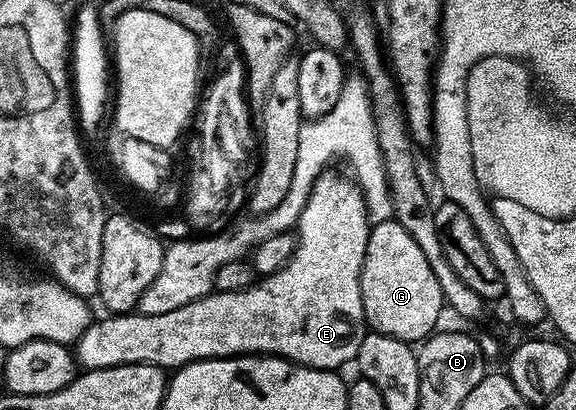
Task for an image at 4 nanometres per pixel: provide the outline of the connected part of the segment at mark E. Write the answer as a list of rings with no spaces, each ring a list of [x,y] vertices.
[[[324,171],[313,183],[308,202],[301,211],[297,224],[297,240],[295,252],[291,258],[279,270],[267,276],[260,276],[249,287],[241,291],[225,291],[224,293],[212,291],[207,296],[197,299],[193,303],[185,303],[185,307],[177,307],[177,311],[165,311],[165,315],[145,315],[138,311],[121,313],[118,315],[103,315],[103,318],[92,320],[90,327],[74,342],[73,352],[75,360],[84,370],[104,369],[105,367],[117,367],[129,363],[145,363],[146,365],[158,365],[164,371],[174,371],[188,365],[190,361],[211,361],[214,357],[241,357],[244,355],[274,355],[284,357],[286,361],[295,361],[299,365],[308,365],[314,369],[342,370],[342,365],[347,365],[356,360],[361,351],[361,343],[369,331],[367,316],[361,303],[361,271],[363,260],[367,250],[367,236],[371,234],[371,225],[367,216],[367,204],[363,193],[350,176],[335,173],[336,171]]]

